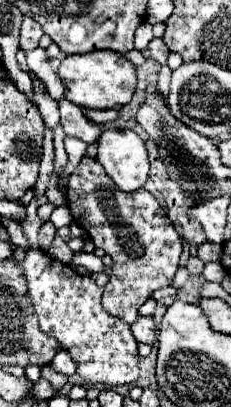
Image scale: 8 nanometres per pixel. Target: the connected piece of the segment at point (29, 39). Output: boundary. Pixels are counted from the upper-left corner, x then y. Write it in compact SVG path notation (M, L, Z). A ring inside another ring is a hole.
M23 17L23 25L21 25L21 49L31 51L31 49L39 47L41 35L43 35L41 25L33 17Z

